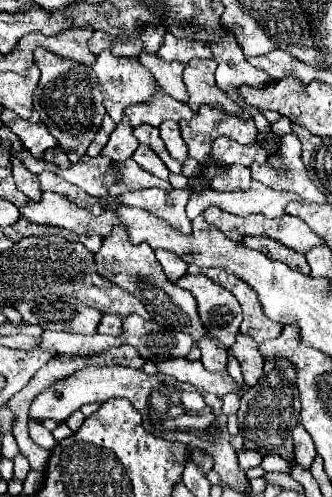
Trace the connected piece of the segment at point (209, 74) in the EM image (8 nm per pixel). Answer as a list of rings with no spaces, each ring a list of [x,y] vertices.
[[[191,59],[185,65],[183,81],[189,93],[189,107],[197,111],[201,105],[213,105],[219,109],[227,109],[227,113],[247,119],[249,115],[215,85],[215,69],[215,59]]]

